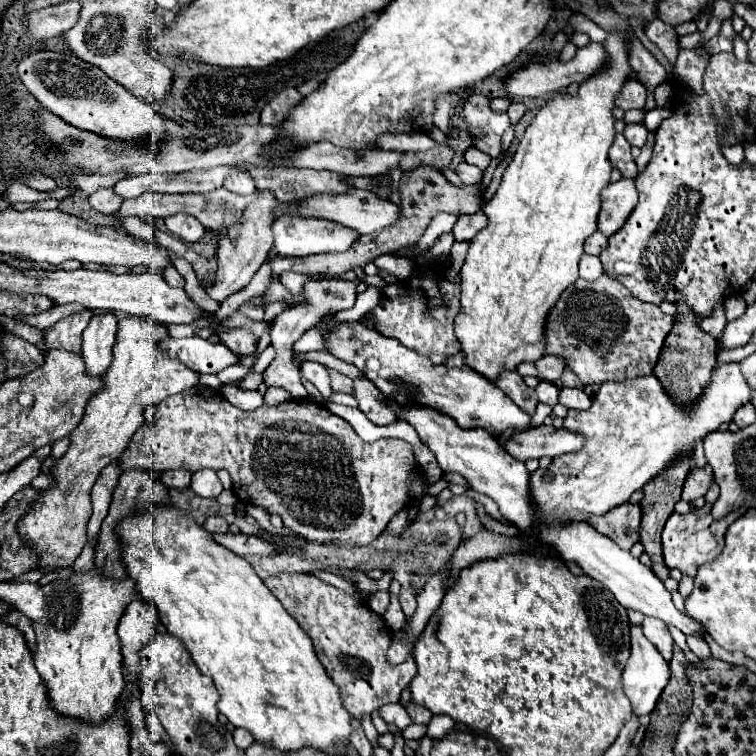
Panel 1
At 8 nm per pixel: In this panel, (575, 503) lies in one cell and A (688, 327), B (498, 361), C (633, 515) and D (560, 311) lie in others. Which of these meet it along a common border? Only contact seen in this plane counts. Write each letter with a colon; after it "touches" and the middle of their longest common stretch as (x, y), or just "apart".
A: touches (672, 398)
B: apart
C: touches (608, 511)
D: touches (626, 379)

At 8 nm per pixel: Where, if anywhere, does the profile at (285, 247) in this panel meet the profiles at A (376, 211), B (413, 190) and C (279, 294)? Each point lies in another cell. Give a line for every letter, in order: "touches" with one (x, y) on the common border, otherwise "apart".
A: touches (336, 222)
B: touches (320, 253)
C: apart

